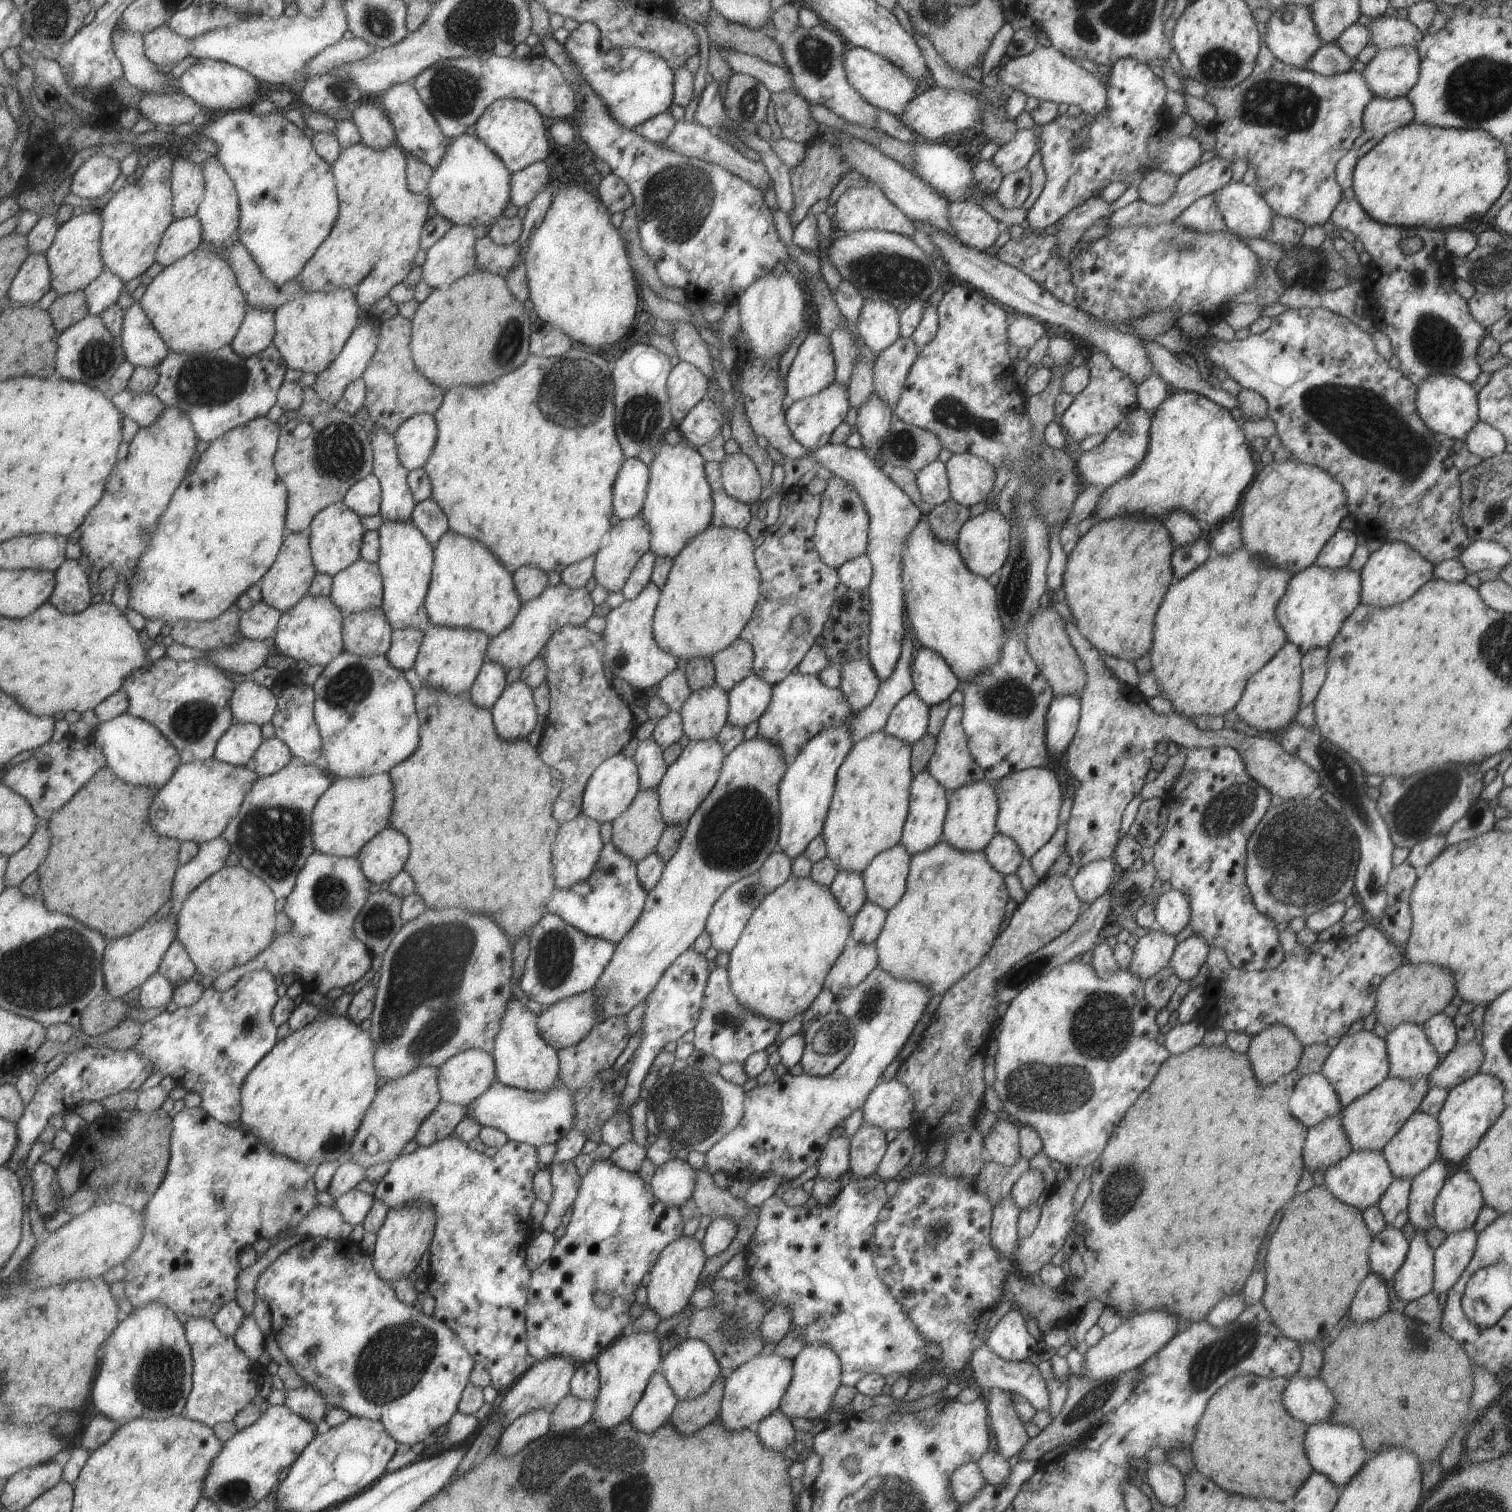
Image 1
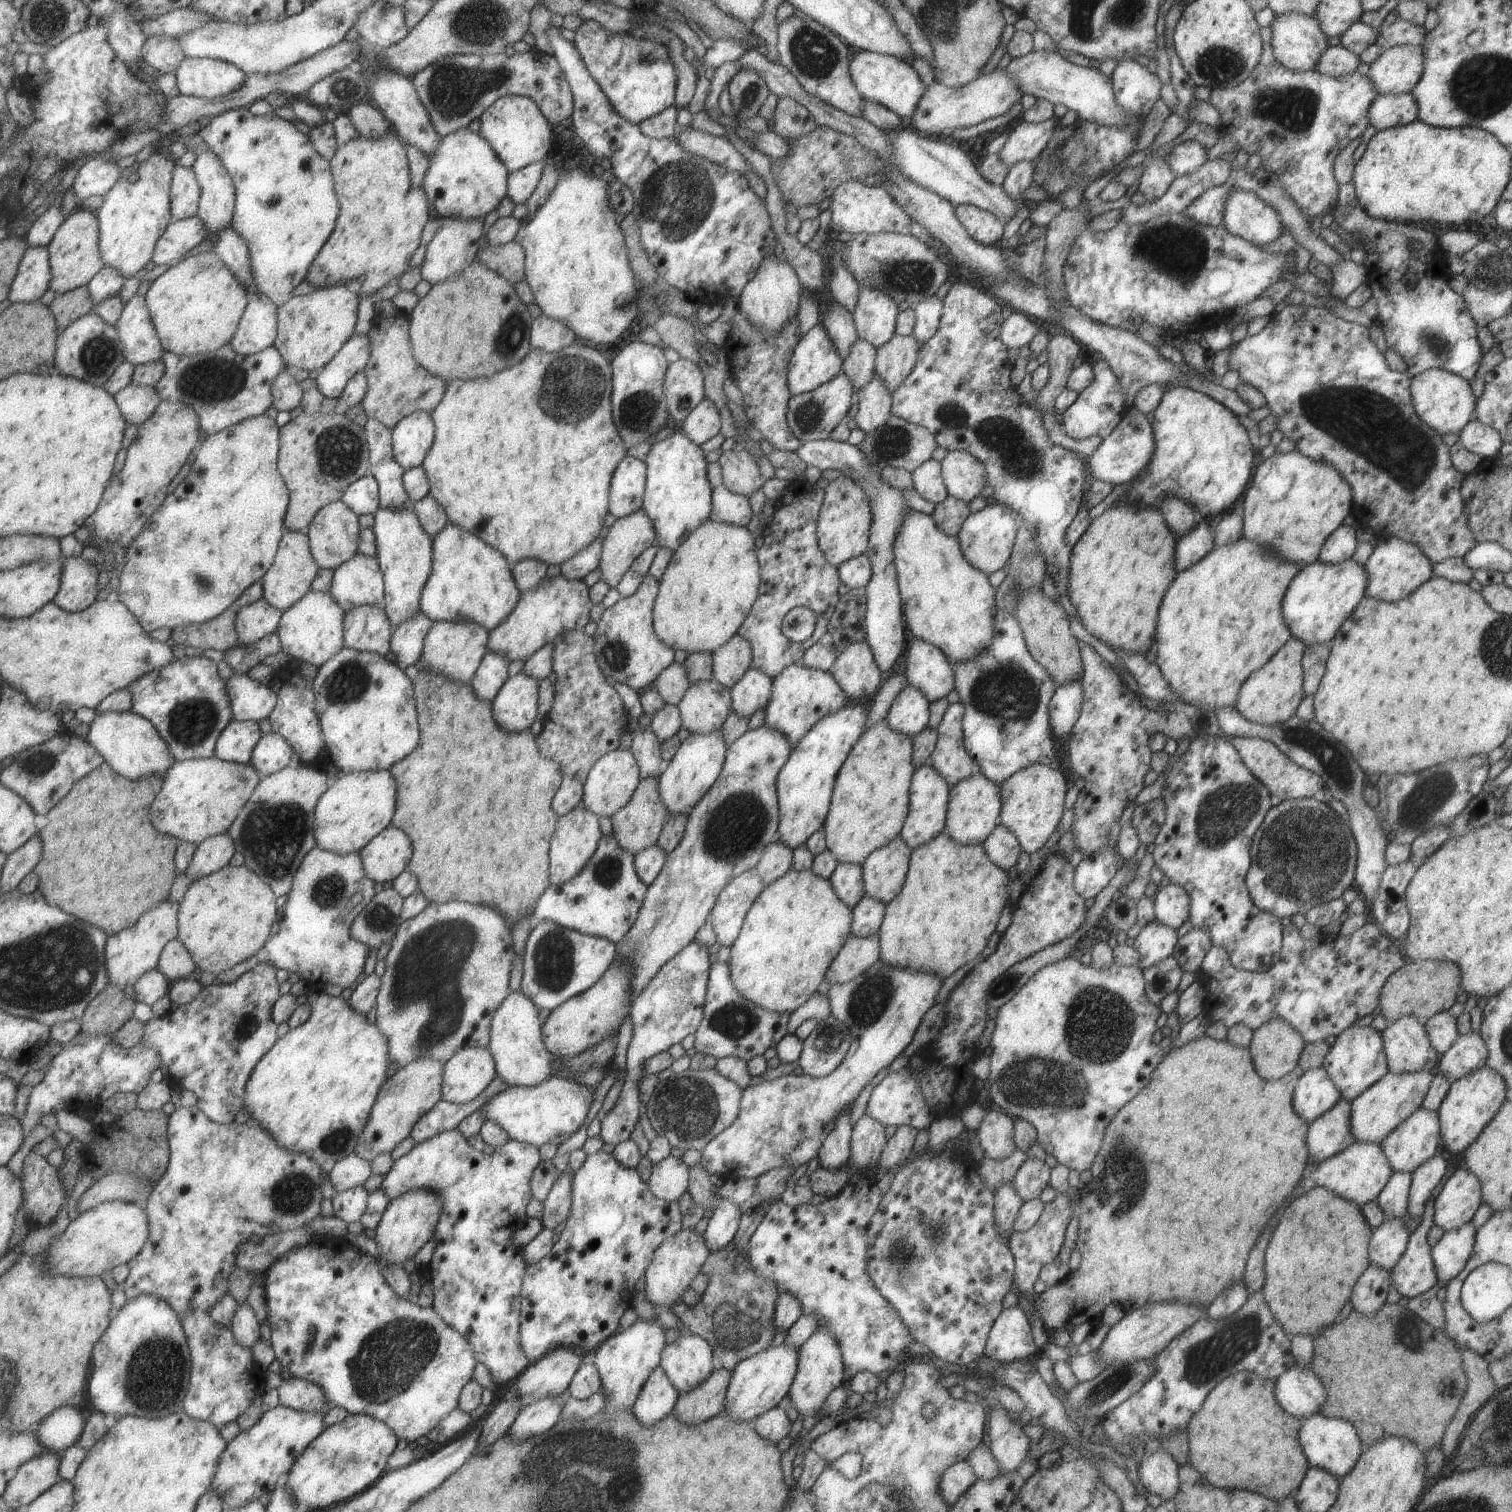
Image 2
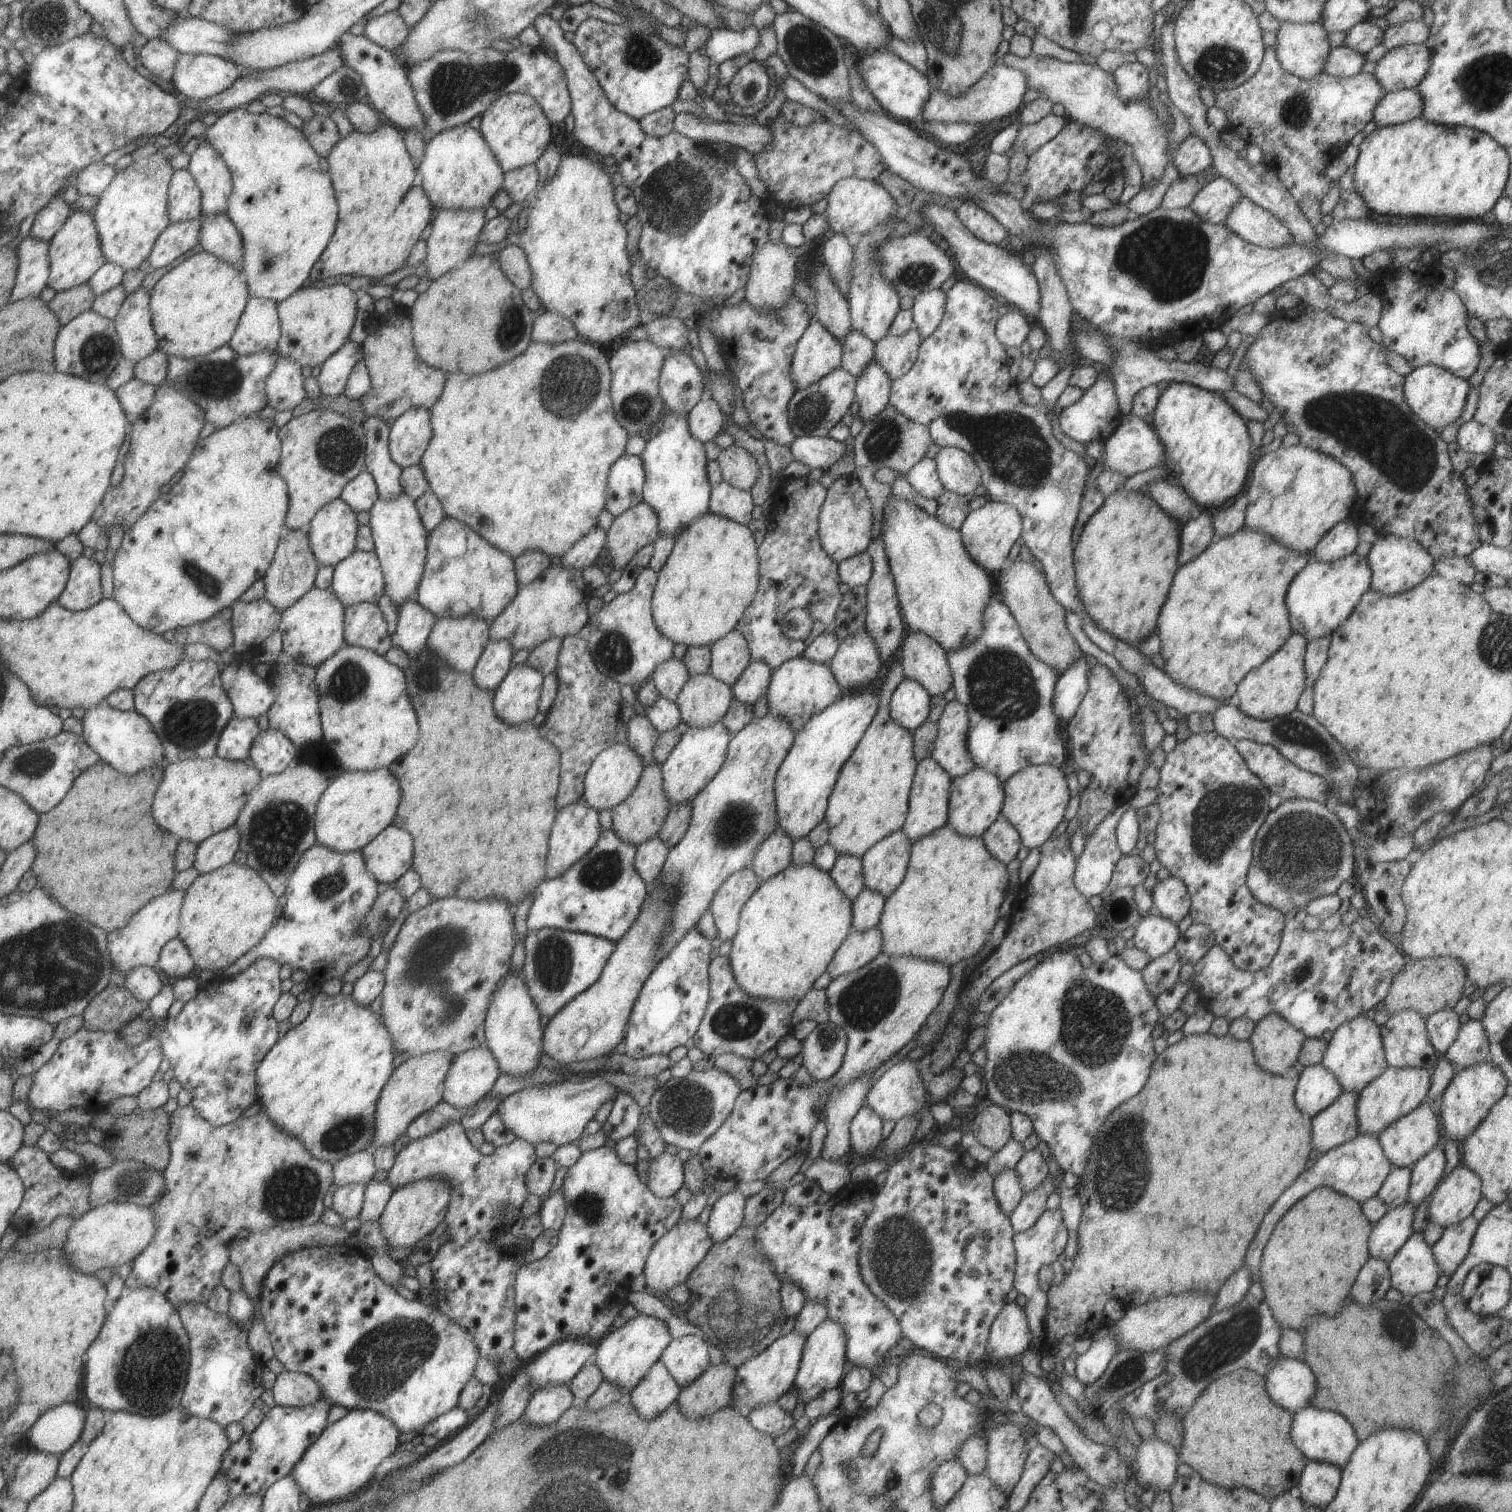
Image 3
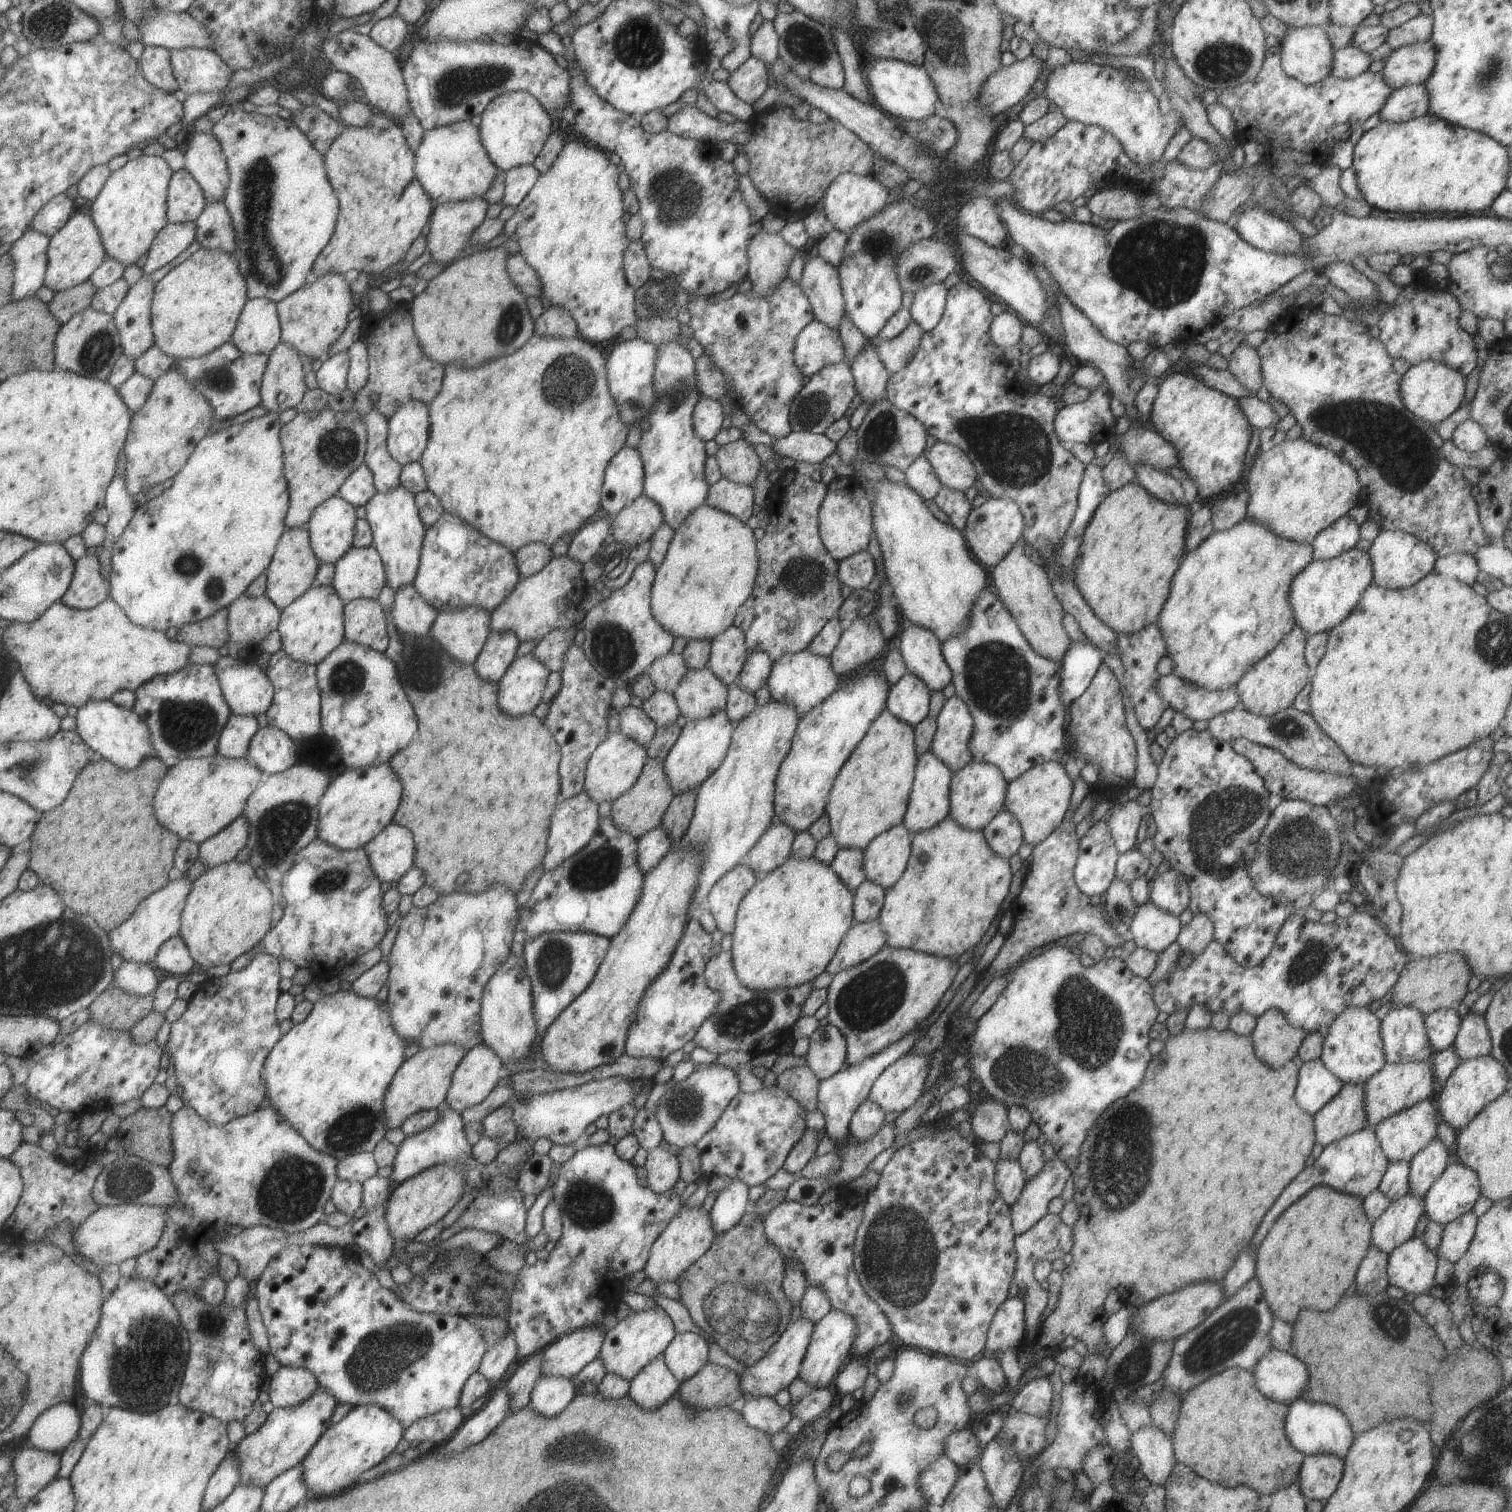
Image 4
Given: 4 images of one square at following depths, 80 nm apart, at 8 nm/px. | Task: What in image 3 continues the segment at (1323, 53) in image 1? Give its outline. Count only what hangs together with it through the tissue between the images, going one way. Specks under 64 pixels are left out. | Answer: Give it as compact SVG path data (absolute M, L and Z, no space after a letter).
M1342 45L1333 48L1327 54L1327 60L1323 64L1323 73L1333 77L1351 77L1361 73L1365 63L1365 57L1355 50Z

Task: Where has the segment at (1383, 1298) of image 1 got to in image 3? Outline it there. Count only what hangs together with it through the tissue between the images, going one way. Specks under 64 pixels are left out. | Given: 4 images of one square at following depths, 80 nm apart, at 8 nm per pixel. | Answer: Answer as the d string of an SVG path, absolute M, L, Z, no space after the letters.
M1369 1256L1351 1286L1351 1296L1361 1306L1371 1306L1385 1297L1389 1287L1391 1284L1387 1263Z

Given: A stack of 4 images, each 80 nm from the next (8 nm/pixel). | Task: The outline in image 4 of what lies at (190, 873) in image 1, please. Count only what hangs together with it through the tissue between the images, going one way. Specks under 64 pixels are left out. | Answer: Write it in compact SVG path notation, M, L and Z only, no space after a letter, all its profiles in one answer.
M243 815L219 834L200 844L201 864L211 867L235 861L238 854L248 846L251 826Z

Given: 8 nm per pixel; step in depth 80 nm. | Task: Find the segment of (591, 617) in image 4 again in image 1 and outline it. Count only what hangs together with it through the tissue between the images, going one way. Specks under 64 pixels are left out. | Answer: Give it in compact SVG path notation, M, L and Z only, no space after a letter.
M649 581L633 600L625 599L606 615L602 665L608 675L615 675L627 681L635 690L648 692L676 669L677 659L661 650L654 641L652 618L660 597L660 588Z

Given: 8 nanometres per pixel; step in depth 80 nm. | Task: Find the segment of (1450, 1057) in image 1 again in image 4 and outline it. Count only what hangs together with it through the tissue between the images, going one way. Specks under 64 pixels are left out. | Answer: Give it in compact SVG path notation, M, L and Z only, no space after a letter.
M1471 1012L1463 1017L1452 1047L1459 1062L1489 1055L1492 1042L1484 1018Z

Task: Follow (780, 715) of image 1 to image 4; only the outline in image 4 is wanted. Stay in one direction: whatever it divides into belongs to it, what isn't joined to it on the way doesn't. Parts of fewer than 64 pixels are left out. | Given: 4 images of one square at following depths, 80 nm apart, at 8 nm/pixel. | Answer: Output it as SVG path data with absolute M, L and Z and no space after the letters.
M807 649L796 653L787 653L772 662L766 687L773 701L781 701L793 707L798 718L809 712L816 704L825 700L838 686L838 676L833 672L828 657L814 655Z

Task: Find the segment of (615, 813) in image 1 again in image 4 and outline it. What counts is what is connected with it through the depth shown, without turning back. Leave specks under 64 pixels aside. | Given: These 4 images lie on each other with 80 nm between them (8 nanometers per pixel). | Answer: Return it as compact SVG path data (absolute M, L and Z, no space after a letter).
M620 732L610 733L595 747L584 769L584 791L587 796L597 804L600 802L612 803L618 796L627 792L635 784L648 759L646 749Z

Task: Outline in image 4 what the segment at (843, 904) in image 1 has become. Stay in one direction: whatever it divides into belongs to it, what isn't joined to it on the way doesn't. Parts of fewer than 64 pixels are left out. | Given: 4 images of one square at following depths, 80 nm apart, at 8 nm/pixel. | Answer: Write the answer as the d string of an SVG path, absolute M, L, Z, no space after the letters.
M837 849L830 862L831 870L851 892L866 880L863 870L863 853L857 849Z

